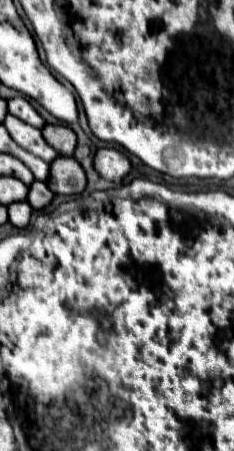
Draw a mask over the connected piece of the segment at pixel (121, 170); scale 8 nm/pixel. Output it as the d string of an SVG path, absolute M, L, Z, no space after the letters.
M99 148L95 154L95 170L99 176L117 182L129 174L131 162L123 152L115 148Z

